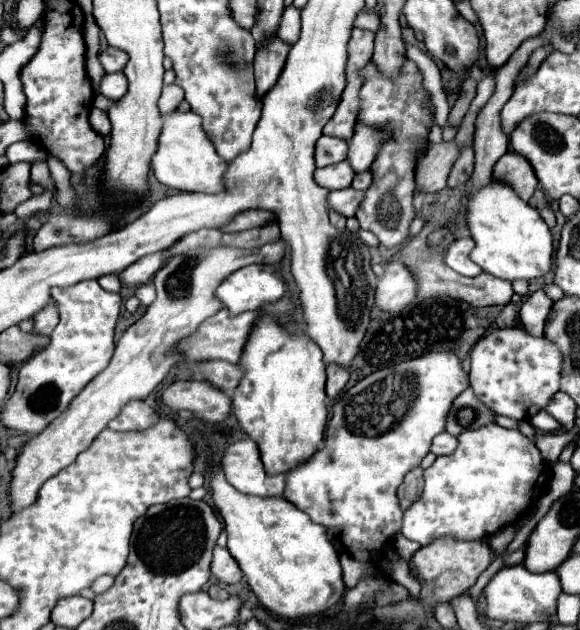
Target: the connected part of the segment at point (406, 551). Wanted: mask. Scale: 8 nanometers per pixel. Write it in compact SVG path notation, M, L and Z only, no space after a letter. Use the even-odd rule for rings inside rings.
M398 533L396 538L394 538L393 546L399 556L401 556L407 563L410 563L414 553L421 548L420 544L407 540L401 533Z

